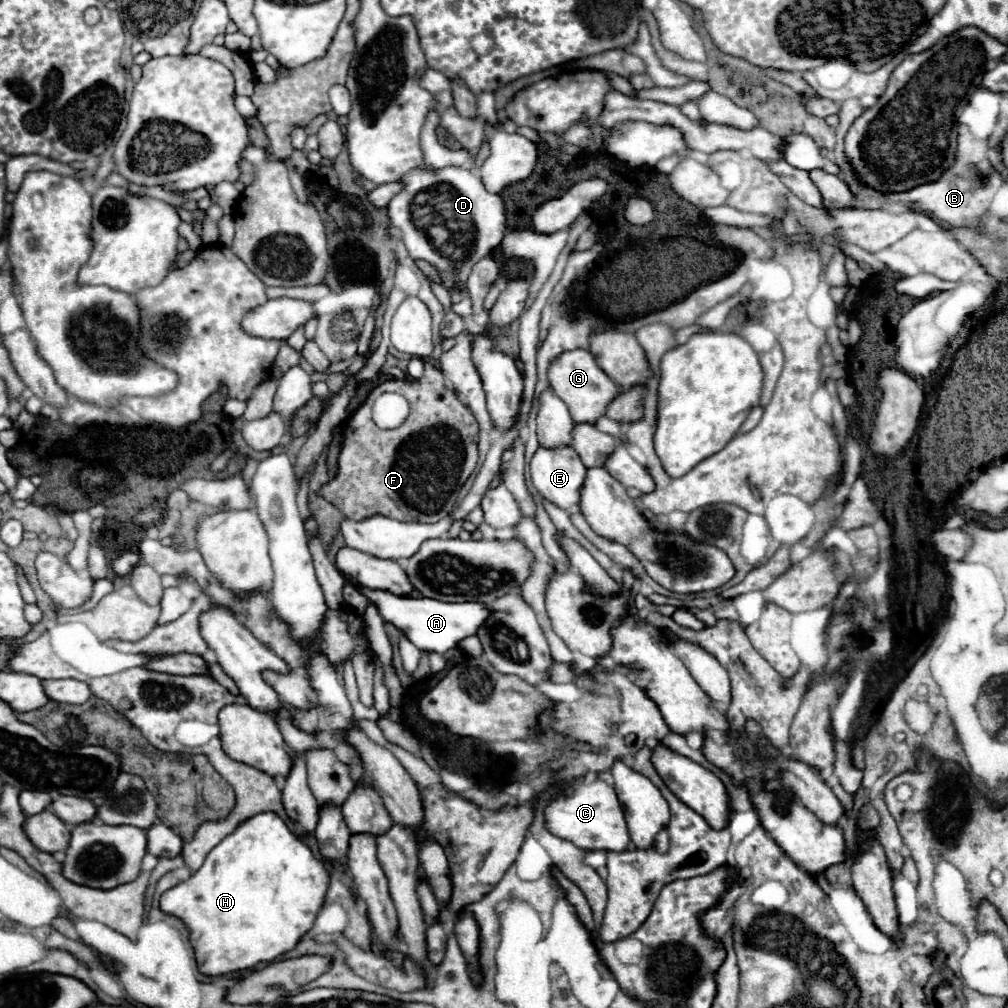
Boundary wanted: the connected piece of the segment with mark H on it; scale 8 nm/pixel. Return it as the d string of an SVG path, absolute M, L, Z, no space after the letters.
M260 813L244 821L232 835L224 837L190 879L168 889L160 897L160 911L178 917L186 925L196 951L198 971L216 977L252 969L262 961L272 963L276 957L294 949L324 905L328 879L324 863L312 855L276 813Z

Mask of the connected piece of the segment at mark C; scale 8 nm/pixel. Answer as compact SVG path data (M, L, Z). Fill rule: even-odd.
M584 777L568 785L568 789L556 795L556 799L546 809L546 827L562 837L572 841L584 851L626 851L630 837L624 821L622 805L616 797L616 791L600 777Z

